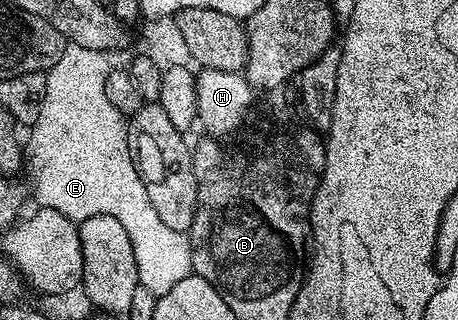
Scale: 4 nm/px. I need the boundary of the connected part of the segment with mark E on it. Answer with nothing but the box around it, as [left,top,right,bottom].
[25,44,193,299]

